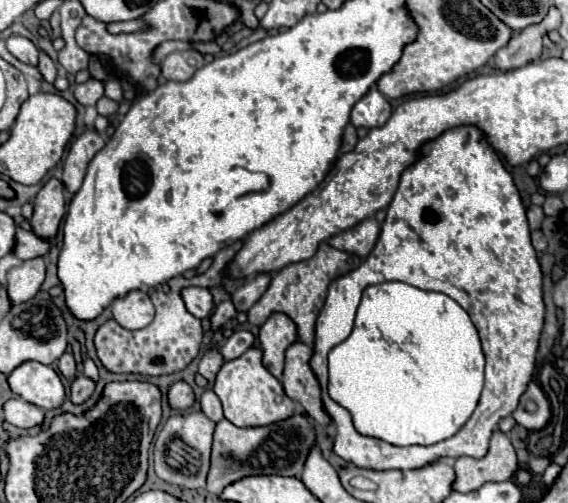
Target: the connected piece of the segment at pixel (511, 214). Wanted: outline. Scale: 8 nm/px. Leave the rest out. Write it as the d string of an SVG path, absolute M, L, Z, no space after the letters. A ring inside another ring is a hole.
M469 125L469 127L455 127L445 131L435 141L429 141L421 149L419 161L415 161L405 173L401 175L399 189L387 207L387 219L381 227L379 241L367 261L357 267L351 273L345 273L343 277L337 277L329 285L329 293L325 299L325 305L317 317L315 325L315 347L311 357L311 369L317 375L317 381L323 391L323 407L331 415L335 423L335 445L333 451L347 463L353 463L361 469L373 469L373 471L389 471L389 469L421 469L427 467L441 457L477 457L481 459L487 453L489 437L499 425L499 421L515 411L515 405L519 405L519 397L523 395L523 389L527 389L533 371L536 370L537 347L541 329L543 329L543 295L541 295L541 267L535 255L535 249L531 245L525 207L521 203L519 191L513 183L513 177L505 169L499 155L489 147L485 141L481 129ZM385 281L403 281L413 287L425 289L425 291L439 291L455 299L471 317L475 323L483 353L487 359L485 365L485 387L479 399L479 405L471 419L465 423L465 427L447 441L429 445L429 447L395 447L385 441L363 437L353 429L351 415L339 407L329 395L327 395L327 353L345 341L351 335L355 311L361 301L361 293L369 285L385 283Z

